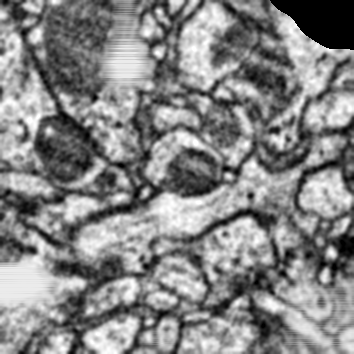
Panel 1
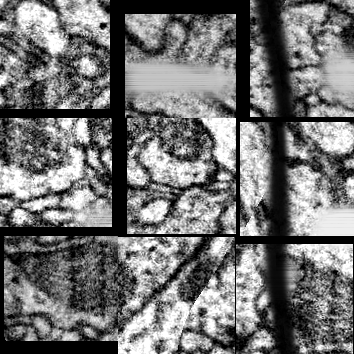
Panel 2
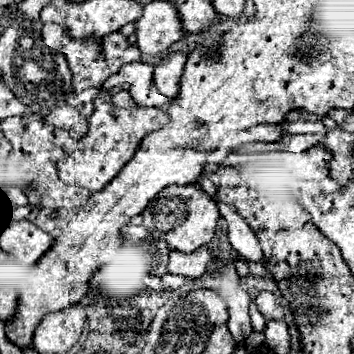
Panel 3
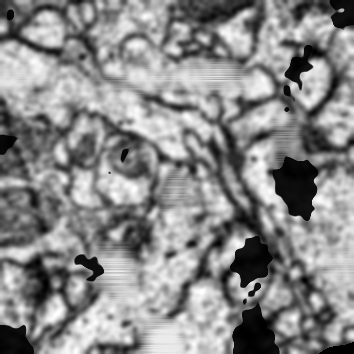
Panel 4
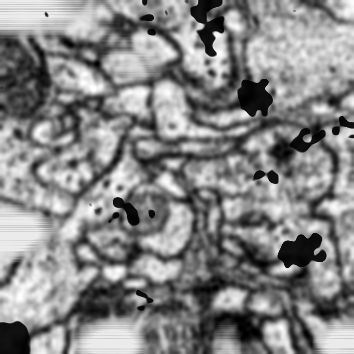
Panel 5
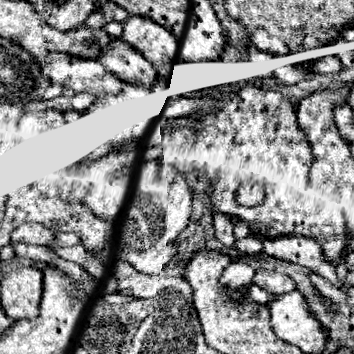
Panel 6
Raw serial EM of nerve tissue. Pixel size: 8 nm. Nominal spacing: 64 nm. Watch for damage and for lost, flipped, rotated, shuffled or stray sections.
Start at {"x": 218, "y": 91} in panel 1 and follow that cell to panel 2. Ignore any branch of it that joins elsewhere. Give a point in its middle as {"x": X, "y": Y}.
{"x": 82, "y": 136}

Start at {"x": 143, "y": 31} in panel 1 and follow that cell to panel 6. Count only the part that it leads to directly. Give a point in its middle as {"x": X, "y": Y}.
{"x": 293, "y": 319}

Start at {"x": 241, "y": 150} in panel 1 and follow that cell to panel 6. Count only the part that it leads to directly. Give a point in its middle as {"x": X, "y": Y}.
{"x": 0, "y": 78}

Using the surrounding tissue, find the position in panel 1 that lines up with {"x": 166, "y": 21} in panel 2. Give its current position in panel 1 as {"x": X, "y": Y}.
{"x": 324, "y": 209}

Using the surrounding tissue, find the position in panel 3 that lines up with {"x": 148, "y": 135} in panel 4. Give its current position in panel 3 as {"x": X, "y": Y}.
{"x": 155, "y": 186}

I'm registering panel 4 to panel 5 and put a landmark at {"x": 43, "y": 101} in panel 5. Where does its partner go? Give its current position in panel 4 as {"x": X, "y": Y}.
{"x": 204, "y": 23}

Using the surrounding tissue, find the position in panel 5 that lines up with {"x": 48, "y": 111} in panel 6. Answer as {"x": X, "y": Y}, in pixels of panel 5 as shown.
{"x": 54, "y": 121}

